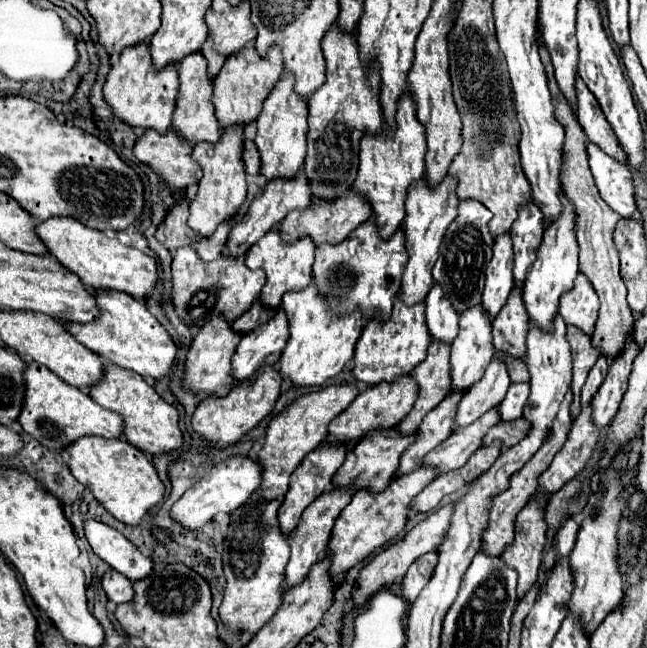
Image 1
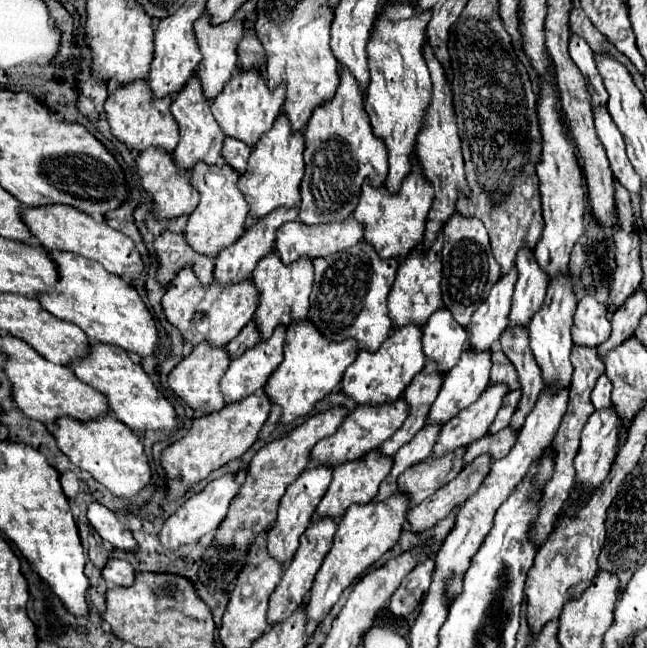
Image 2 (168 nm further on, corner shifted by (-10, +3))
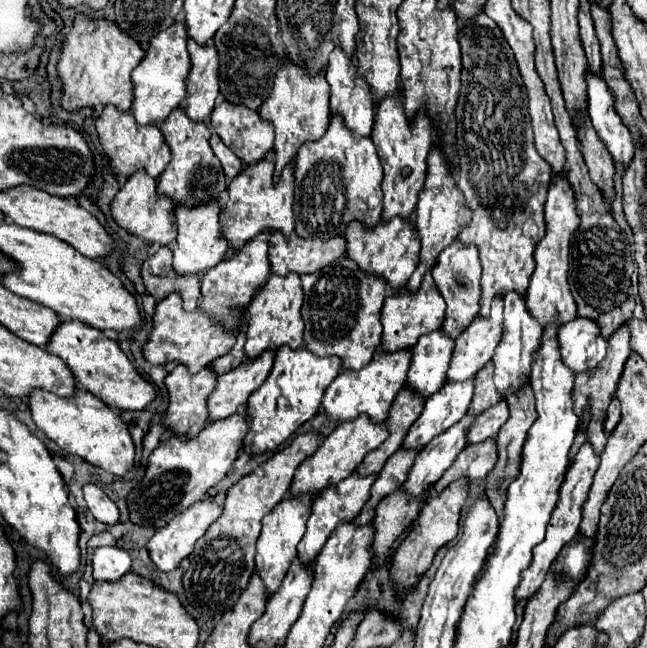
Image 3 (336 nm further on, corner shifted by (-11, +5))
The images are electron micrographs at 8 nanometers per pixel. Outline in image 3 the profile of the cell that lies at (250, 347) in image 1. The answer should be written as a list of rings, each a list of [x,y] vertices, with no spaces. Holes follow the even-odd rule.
[[[264,352],[252,362],[244,362],[228,374],[218,376],[214,392],[208,396],[208,420],[212,424],[222,418],[230,418],[242,406],[246,406],[250,394],[258,390],[268,378],[274,364],[274,352]]]

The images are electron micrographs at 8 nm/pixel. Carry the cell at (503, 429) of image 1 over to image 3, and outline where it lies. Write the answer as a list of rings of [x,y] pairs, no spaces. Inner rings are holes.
[[[488,438],[480,444],[466,446],[464,452],[460,452],[460,456],[454,460],[452,468],[448,468],[448,472],[444,472],[444,476],[434,484],[434,490],[442,492],[448,484],[460,478],[466,478],[468,482],[484,480],[484,476],[496,464],[496,444],[494,442],[496,442],[494,438]]]

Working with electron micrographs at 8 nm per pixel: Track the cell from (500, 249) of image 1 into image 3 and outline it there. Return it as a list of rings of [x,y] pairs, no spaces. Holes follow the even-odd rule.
[[[502,298],[492,302],[492,314],[488,318],[476,316],[476,320],[456,338],[454,354],[446,372],[446,382],[464,382],[476,376],[502,338]]]

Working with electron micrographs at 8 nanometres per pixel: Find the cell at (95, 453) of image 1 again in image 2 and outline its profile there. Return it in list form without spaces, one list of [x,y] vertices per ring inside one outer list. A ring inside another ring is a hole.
[[[113,414],[91,422],[79,422],[75,418],[59,418],[53,432],[59,450],[81,470],[87,470],[99,484],[103,484],[117,498],[137,496],[153,478],[149,458],[143,450],[141,438],[123,426]]]

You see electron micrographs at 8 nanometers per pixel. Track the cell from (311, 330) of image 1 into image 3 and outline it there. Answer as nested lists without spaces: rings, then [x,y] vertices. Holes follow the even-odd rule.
[[[288,346],[280,348],[274,358],[274,368],[266,382],[250,396],[246,404],[246,420],[248,434],[244,436],[244,452],[250,456],[264,454],[268,450],[284,444],[306,420],[310,420],[320,410],[320,400],[324,396],[324,388],[338,376],[340,360],[336,356],[320,358],[306,348],[288,350]]]

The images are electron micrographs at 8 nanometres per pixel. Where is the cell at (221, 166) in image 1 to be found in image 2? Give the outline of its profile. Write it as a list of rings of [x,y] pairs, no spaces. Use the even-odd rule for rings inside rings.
[[[197,162],[195,168],[191,170],[193,186],[201,194],[201,202],[195,208],[195,212],[191,212],[189,222],[185,226],[185,236],[187,236],[187,242],[193,246],[193,250],[197,250],[201,254],[217,256],[219,250],[231,246],[243,234],[249,206],[247,206],[247,198],[243,196],[243,192],[237,186],[239,178],[241,178],[241,174],[231,170],[231,166],[227,162],[223,162],[221,168],[217,164]]]

